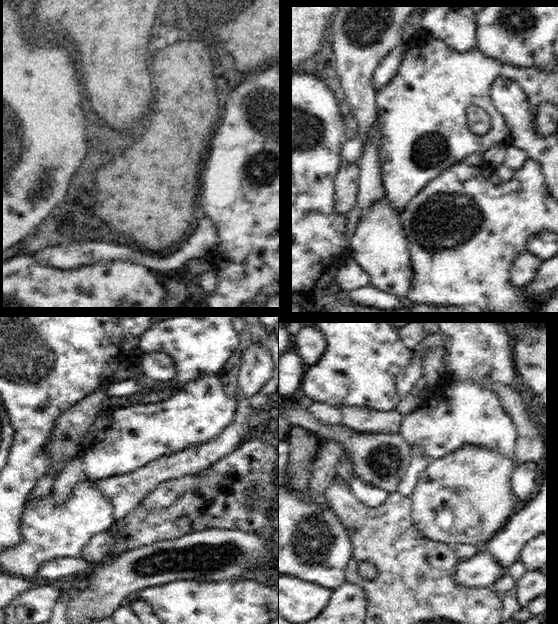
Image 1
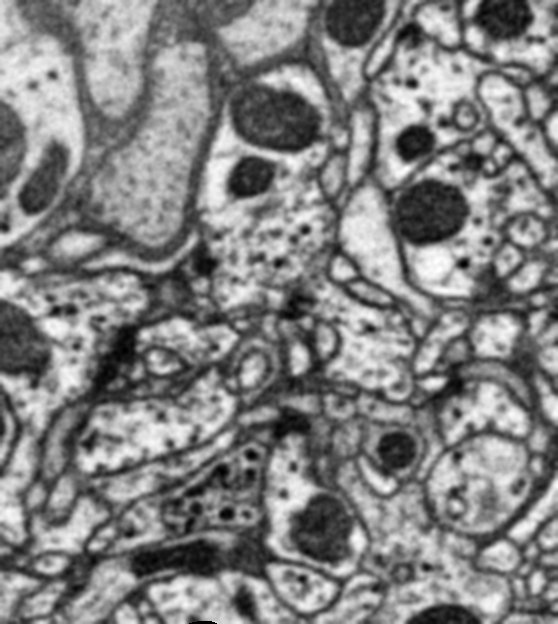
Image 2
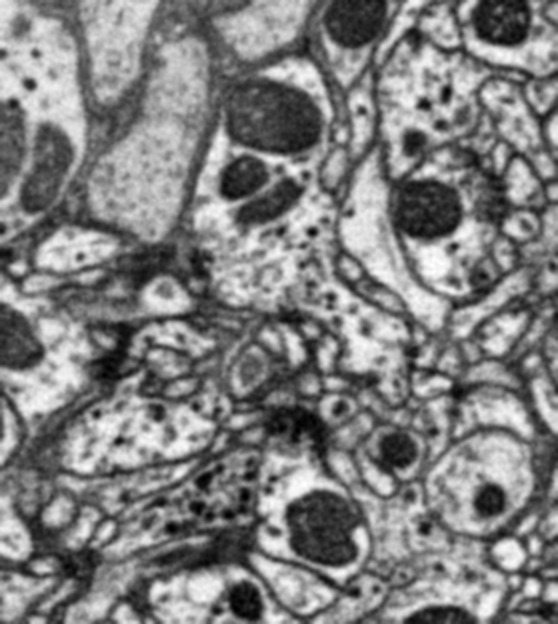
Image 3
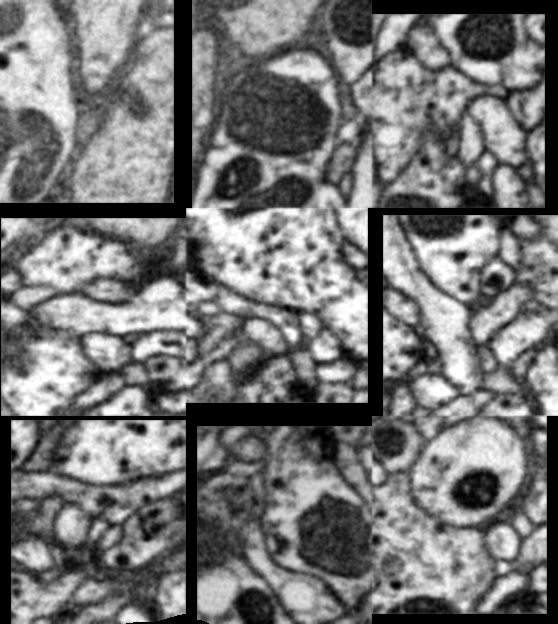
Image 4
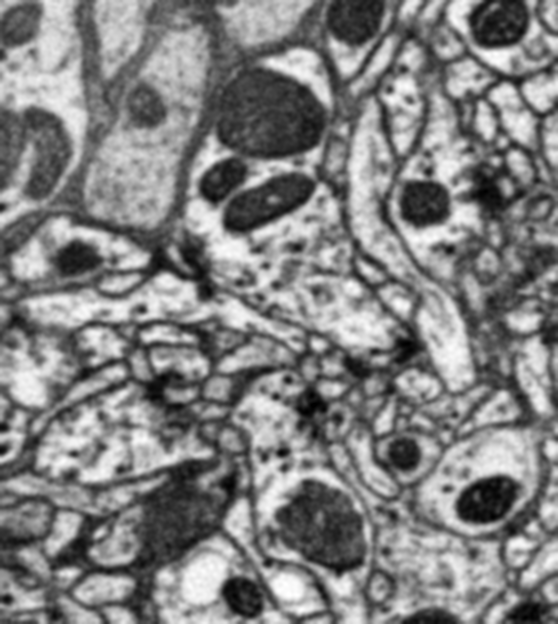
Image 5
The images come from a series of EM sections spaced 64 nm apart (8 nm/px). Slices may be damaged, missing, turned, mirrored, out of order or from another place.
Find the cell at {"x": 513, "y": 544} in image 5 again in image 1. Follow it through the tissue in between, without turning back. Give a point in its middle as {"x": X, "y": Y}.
{"x": 481, "y": 571}

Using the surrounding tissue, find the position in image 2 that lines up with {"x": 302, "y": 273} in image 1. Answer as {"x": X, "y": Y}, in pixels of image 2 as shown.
{"x": 290, "y": 266}

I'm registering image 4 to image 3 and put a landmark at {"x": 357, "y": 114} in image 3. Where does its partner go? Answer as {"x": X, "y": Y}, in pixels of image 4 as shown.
{"x": 363, "y": 114}

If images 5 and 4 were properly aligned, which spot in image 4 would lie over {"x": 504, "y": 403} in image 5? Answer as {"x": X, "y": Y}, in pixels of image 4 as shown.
{"x": 514, "y": 410}

